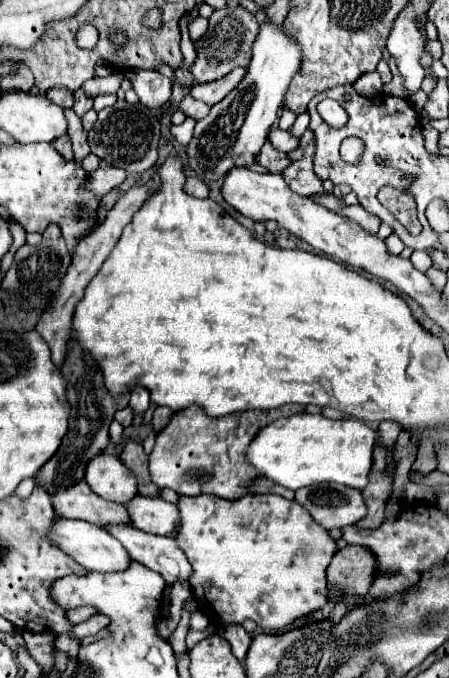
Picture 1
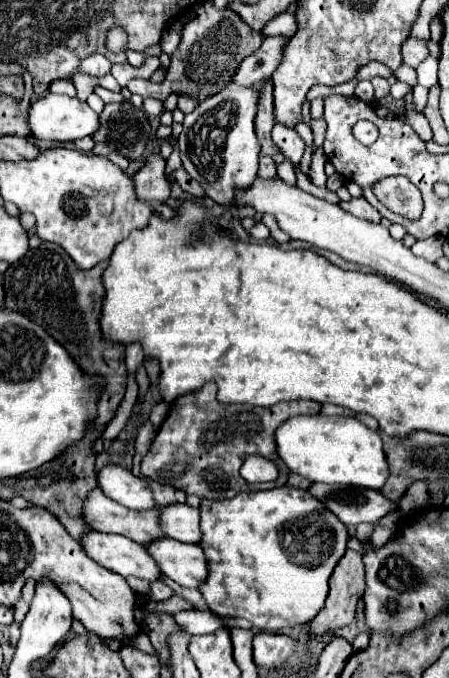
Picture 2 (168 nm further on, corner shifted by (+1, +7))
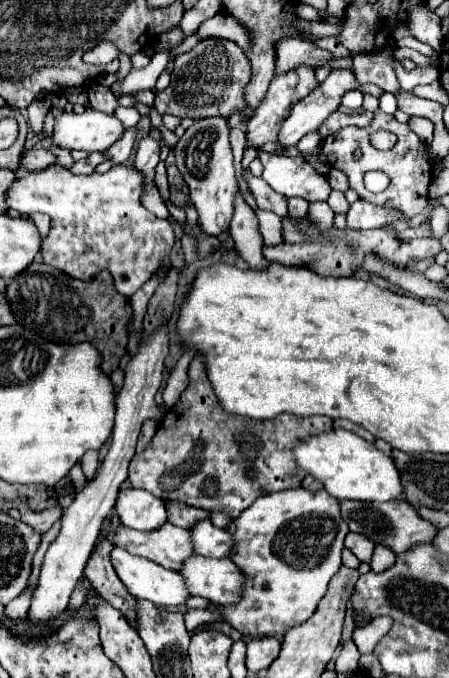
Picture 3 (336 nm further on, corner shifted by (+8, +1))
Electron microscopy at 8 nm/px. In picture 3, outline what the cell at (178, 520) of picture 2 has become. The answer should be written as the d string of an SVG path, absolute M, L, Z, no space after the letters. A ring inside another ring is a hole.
M208 519L196 521L190 527L192 547L198 555L204 557L226 557L232 549L232 539L224 529L214 527Z

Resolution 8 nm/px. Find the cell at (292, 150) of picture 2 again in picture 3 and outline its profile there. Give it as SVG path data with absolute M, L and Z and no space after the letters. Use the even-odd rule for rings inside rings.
M258 151L258 159L264 165L262 179L286 197L304 197L306 201L326 201L330 185L324 175L316 173L304 157L278 157L266 151Z

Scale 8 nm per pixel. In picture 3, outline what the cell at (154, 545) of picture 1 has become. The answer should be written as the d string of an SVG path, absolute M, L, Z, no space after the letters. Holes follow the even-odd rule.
M202 555L188 557L178 571L192 595L226 605L240 599L244 577L228 559L208 559Z

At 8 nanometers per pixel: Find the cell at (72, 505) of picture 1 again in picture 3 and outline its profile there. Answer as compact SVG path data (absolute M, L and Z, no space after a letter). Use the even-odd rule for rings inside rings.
M164 523L164 527L158 527L156 531L136 531L116 525L112 531L112 541L132 555L148 557L166 569L178 569L186 557L194 555L188 531L172 523Z

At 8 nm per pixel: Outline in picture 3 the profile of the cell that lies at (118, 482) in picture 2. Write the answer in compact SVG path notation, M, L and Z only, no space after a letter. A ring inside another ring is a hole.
M120 489L114 511L126 527L138 531L152 531L166 523L164 501L144 489Z

